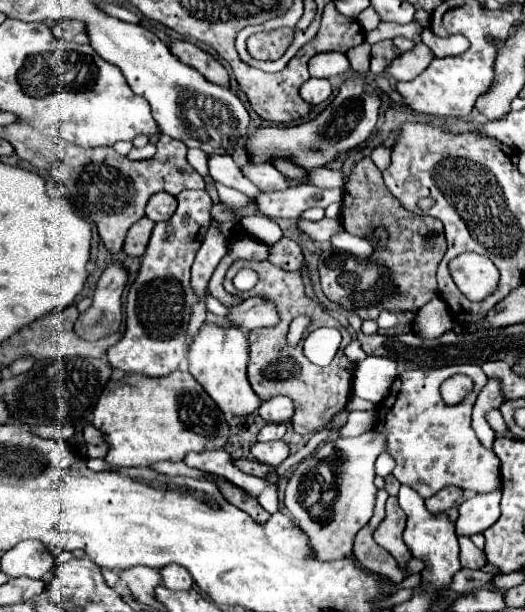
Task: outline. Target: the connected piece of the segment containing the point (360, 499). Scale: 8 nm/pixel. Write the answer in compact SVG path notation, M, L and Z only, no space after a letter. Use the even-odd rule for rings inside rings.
M371 429L359 437L327 441L291 473L285 491L285 507L295 517L299 529L307 535L311 555L319 561L333 561L353 553L353 539L357 531L373 515L377 493L377 487L373 485L373 465L381 453L383 437Z

